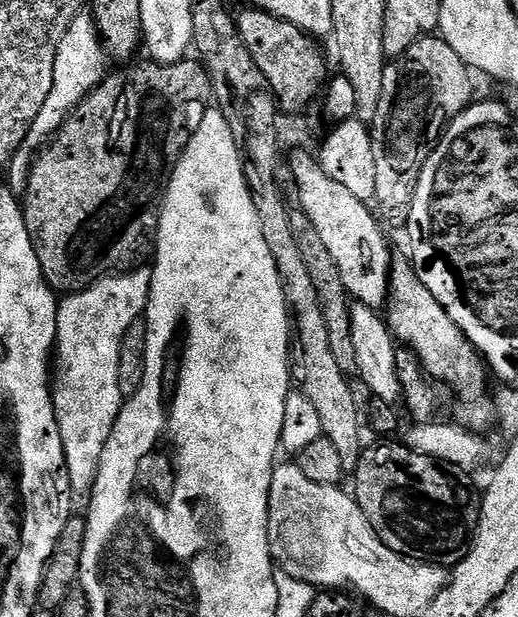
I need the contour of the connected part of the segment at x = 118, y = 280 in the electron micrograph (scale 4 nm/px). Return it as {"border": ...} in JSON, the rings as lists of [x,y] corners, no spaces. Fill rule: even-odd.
{"border":[[[142,265],[132,271],[114,273],[103,278],[85,291],[66,294],[58,302],[55,378],[52,380],[51,390],[55,421],[59,425],[59,437],[63,437],[65,464],[74,496],[85,497],[92,492],[95,477],[99,473],[99,461],[103,461],[103,449],[121,412],[123,396],[119,389],[119,349],[127,329],[131,329],[131,325],[145,314],[152,276],[152,270]]]}

